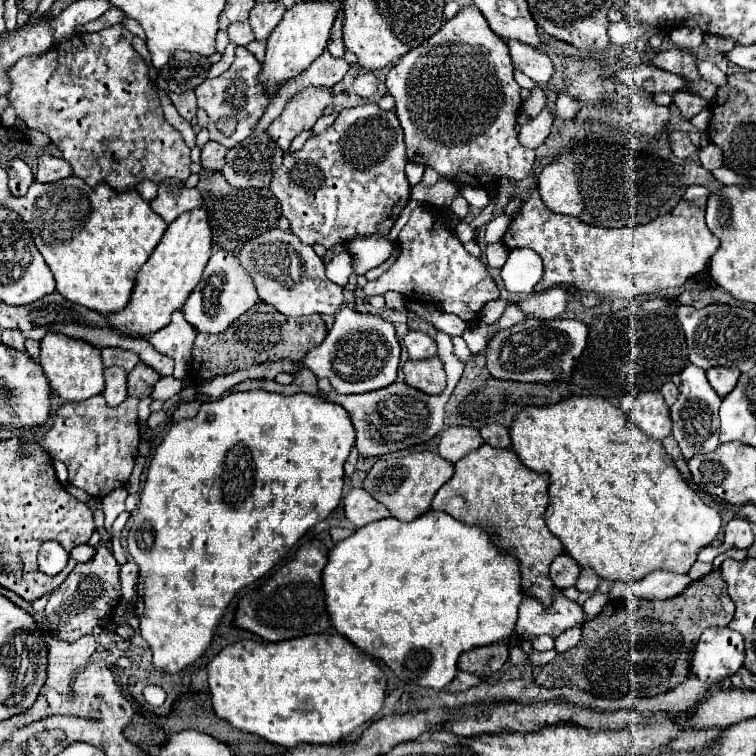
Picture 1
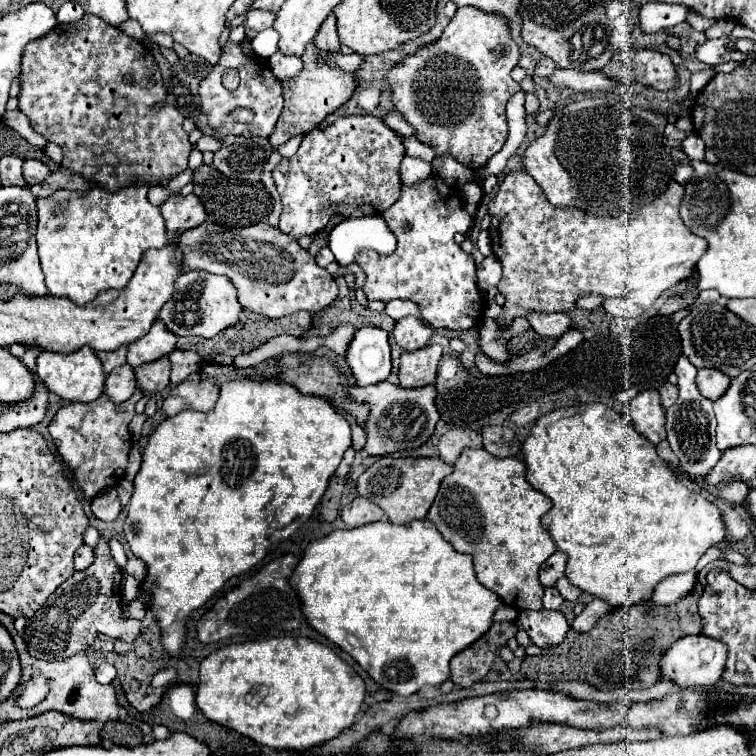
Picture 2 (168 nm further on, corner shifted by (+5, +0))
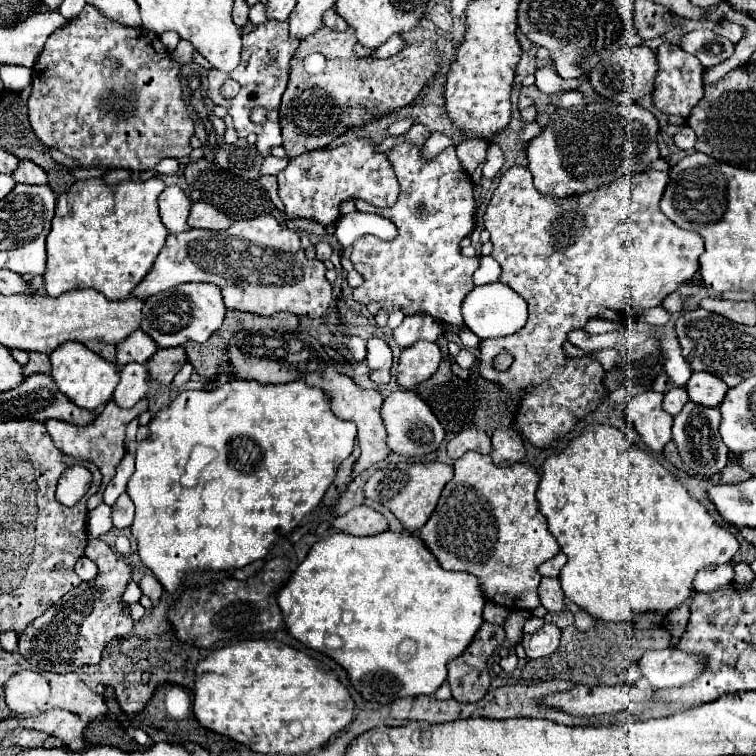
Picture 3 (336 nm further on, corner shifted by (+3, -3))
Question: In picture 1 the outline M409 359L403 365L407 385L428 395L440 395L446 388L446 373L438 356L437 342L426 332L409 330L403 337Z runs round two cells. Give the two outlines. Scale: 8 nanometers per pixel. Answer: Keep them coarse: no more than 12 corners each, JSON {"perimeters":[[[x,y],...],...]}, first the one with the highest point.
{"perimeters":[[[409,330],[403,337],[409,358],[438,356],[437,342],[426,332]],[[439,356],[408,359],[407,385],[428,395],[446,388]]]}

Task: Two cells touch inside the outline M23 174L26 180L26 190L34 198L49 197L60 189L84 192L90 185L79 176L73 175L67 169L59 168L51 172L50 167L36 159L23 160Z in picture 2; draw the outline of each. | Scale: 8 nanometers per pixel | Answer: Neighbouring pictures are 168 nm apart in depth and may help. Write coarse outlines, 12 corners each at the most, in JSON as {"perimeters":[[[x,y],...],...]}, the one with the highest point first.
{"perimeters":[[[36,159],[23,160],[28,186],[42,183],[50,167]],[[67,169],[51,172],[47,180],[28,186],[34,198],[49,197],[60,189],[84,192],[85,180]]]}

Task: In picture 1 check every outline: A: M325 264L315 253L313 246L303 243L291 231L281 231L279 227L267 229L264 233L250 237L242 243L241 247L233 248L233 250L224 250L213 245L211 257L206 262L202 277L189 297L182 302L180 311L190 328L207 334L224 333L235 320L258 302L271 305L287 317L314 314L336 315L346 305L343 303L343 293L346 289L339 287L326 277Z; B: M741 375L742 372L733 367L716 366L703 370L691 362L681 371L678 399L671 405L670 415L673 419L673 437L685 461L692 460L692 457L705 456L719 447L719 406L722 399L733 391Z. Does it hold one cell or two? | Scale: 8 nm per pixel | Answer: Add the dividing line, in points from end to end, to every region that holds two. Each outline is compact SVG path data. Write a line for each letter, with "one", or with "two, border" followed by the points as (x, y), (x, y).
A: two, border (227, 251), (237, 259), (237, 262), (245, 271), (245, 274), (252, 282), (259, 301)
B: two, border (706, 370), (705, 376), (708, 383), (721, 399)

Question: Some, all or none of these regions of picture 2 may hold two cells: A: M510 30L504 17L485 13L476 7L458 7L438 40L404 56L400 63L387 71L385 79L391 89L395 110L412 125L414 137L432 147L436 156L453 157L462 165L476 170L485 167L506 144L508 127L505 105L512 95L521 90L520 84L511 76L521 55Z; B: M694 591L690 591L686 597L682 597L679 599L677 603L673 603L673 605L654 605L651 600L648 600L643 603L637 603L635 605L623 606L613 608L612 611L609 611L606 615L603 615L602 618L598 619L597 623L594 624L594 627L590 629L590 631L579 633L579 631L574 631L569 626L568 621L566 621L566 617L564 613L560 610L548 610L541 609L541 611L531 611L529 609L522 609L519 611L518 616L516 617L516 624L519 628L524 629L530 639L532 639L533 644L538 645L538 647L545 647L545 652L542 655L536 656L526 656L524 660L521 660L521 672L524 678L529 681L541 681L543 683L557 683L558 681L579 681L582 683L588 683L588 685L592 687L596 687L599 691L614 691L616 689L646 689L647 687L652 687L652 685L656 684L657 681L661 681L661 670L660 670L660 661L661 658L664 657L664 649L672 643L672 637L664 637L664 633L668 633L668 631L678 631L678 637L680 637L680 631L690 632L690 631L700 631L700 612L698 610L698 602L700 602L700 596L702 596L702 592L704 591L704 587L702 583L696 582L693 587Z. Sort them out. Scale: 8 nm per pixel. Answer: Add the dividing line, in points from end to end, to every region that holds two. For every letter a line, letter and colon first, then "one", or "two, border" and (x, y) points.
A: one
B: two, border (571, 628), (559, 643), (550, 645), (546, 649)

